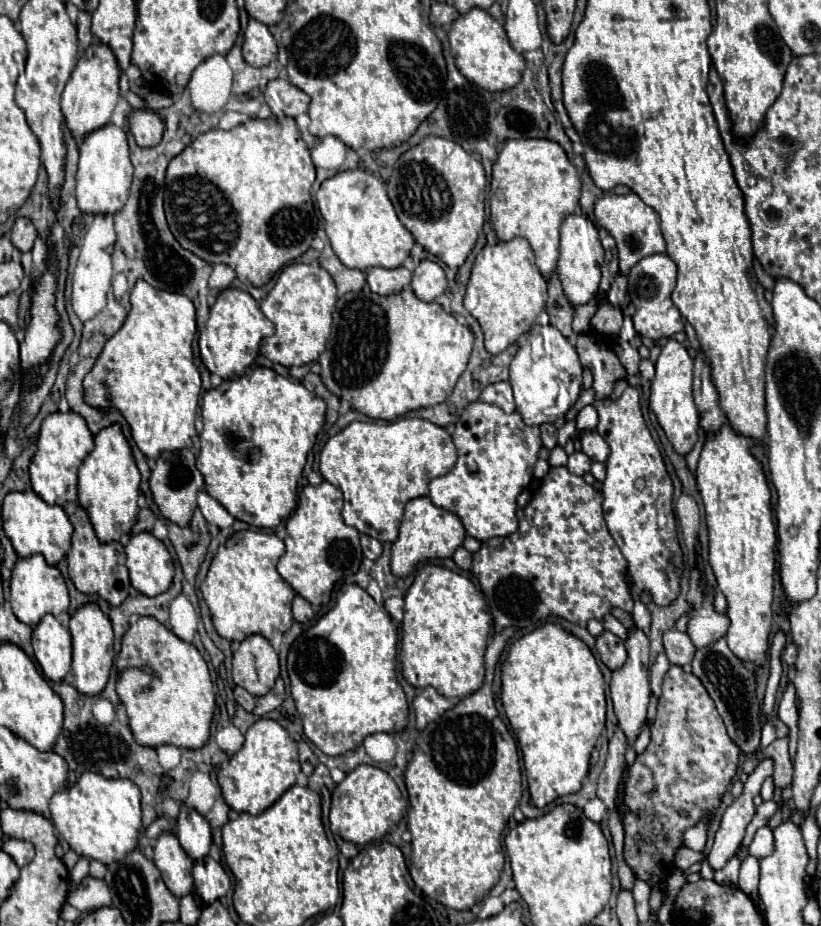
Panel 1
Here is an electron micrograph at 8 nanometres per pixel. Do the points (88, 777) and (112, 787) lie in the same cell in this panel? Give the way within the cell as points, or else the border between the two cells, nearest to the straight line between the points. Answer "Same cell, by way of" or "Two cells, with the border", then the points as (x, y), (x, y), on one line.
Same cell, by way of (100, 784)

